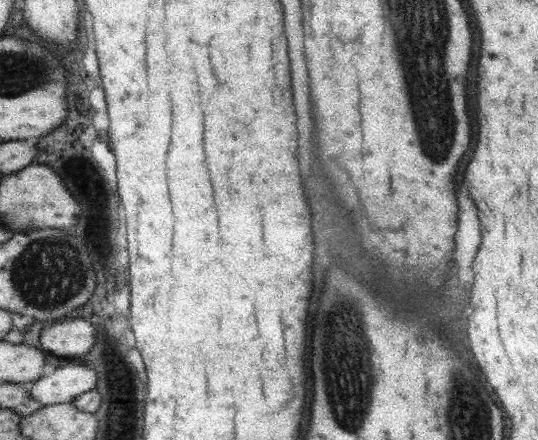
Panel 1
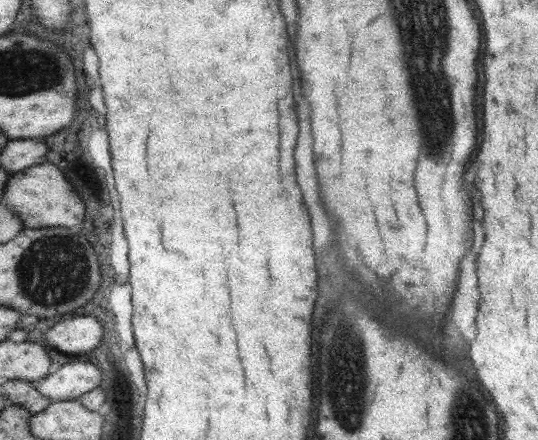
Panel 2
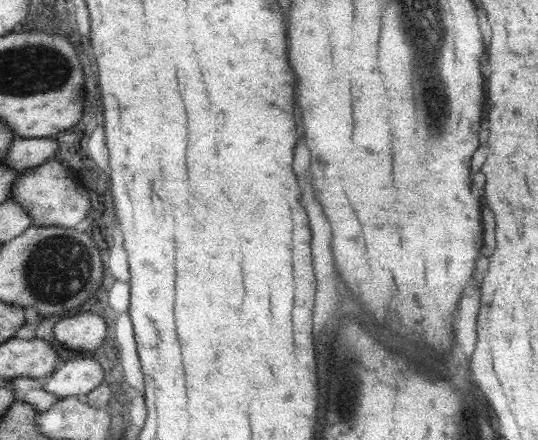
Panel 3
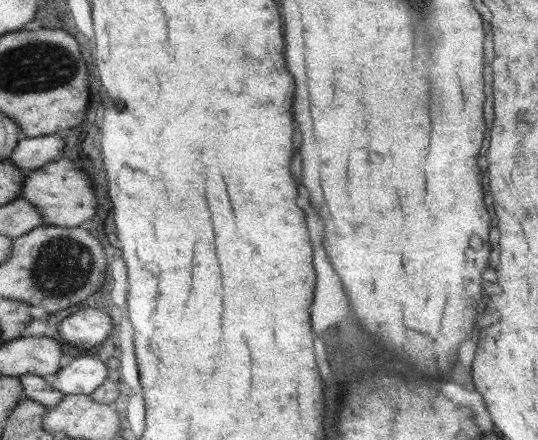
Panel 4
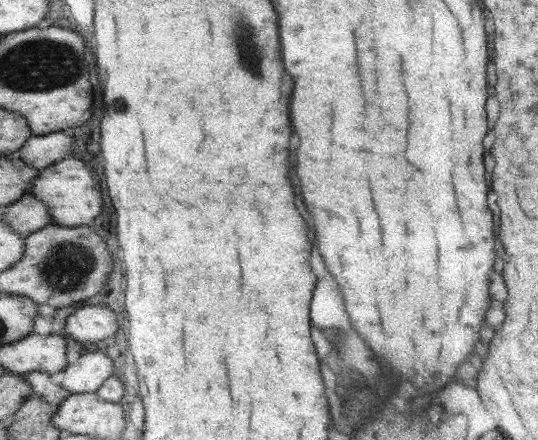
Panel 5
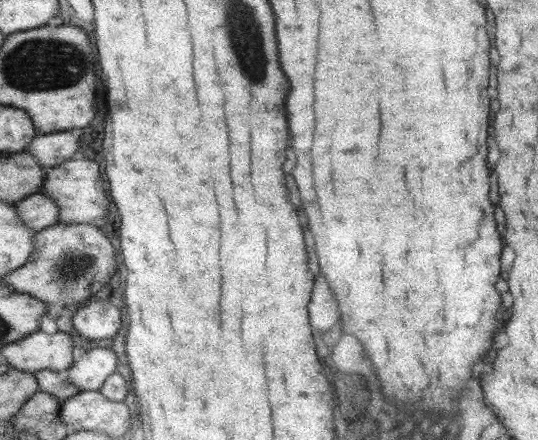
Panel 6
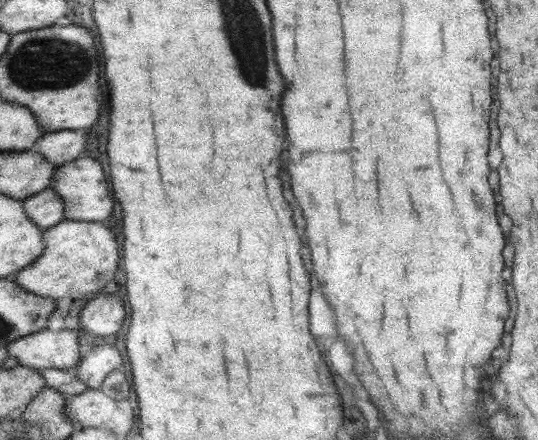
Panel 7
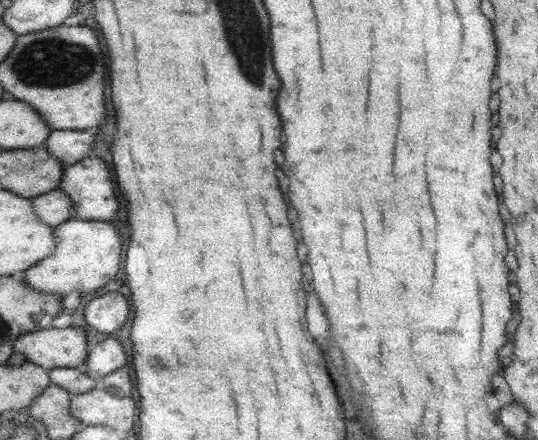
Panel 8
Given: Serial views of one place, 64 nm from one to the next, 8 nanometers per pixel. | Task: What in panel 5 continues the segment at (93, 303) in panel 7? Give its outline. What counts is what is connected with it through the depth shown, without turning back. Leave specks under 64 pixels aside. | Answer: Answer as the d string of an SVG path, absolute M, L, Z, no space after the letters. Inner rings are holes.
M106 305L84 306L66 319L62 336L70 336L82 346L96 346L112 334L119 332L114 310Z

